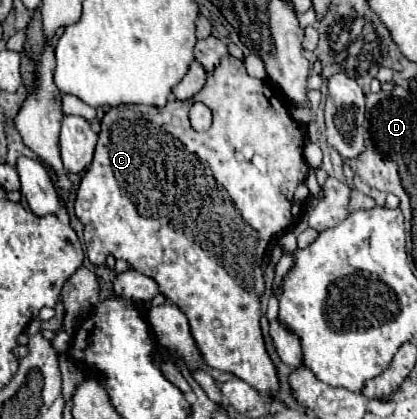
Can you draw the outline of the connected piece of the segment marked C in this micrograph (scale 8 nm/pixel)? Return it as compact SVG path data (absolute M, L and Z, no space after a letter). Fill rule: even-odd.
M225 55L221 59L221 63L213 71L207 73L205 87L193 99L187 99L187 101L173 99L165 107L147 107L147 105L117 105L117 107L111 107L105 113L105 117L101 119L101 133L99 133L99 141L95 145L93 163L91 163L91 167L87 169L87 173L83 175L81 183L79 183L77 201L75 201L75 215L85 225L85 245L87 245L89 261L93 265L103 265L105 257L109 253L113 253L117 259L125 259L133 269L137 269L143 275L155 279L157 285L159 285L159 291L163 293L163 297L167 301L175 303L187 315L189 325L191 325L191 335L193 335L205 363L213 369L233 373L235 377L247 381L251 387L255 387L257 391L261 391L267 397L271 395L271 391L275 391L279 387L279 381L277 381L275 367L273 367L273 363L271 363L271 359L265 351L265 341L263 341L263 335L261 335L261 329L259 329L259 317L261 317L259 297L265 291L261 259L263 259L263 253L265 253L269 241L293 223L293 217L291 217L293 193L295 193L297 185L305 181L307 171L309 171L309 167L305 163L305 157L303 157L303 147L305 147L303 131L299 129L297 121L291 117L291 113L289 113L287 105L283 103L283 99L279 97L279 93L275 93L275 89L267 81L249 77L247 71L245 71L243 61L239 61L231 55ZM193 101L201 101L213 111L213 125L207 133L197 133L189 125L187 113L189 113L189 105Z

